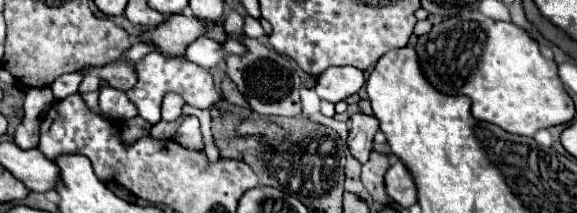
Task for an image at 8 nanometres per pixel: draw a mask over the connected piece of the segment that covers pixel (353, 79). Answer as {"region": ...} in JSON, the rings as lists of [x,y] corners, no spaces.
{"region":[[[352,66],[328,67],[316,77],[314,91],[320,99],[338,103],[342,99],[358,93],[365,83],[363,72]]]}

